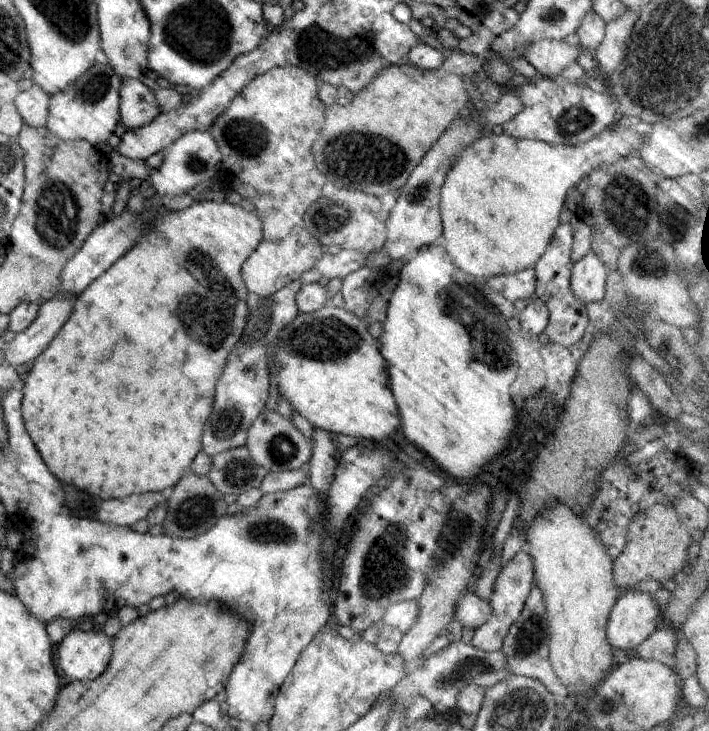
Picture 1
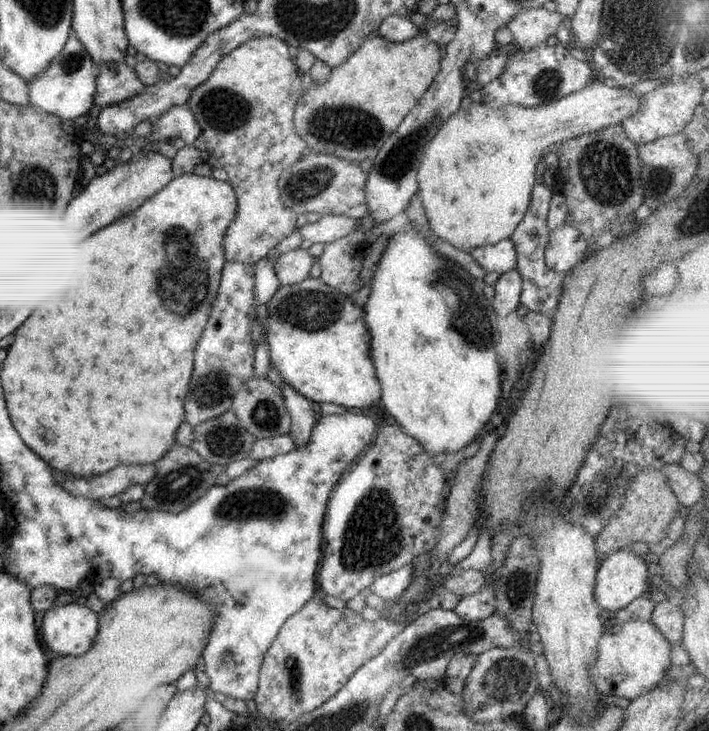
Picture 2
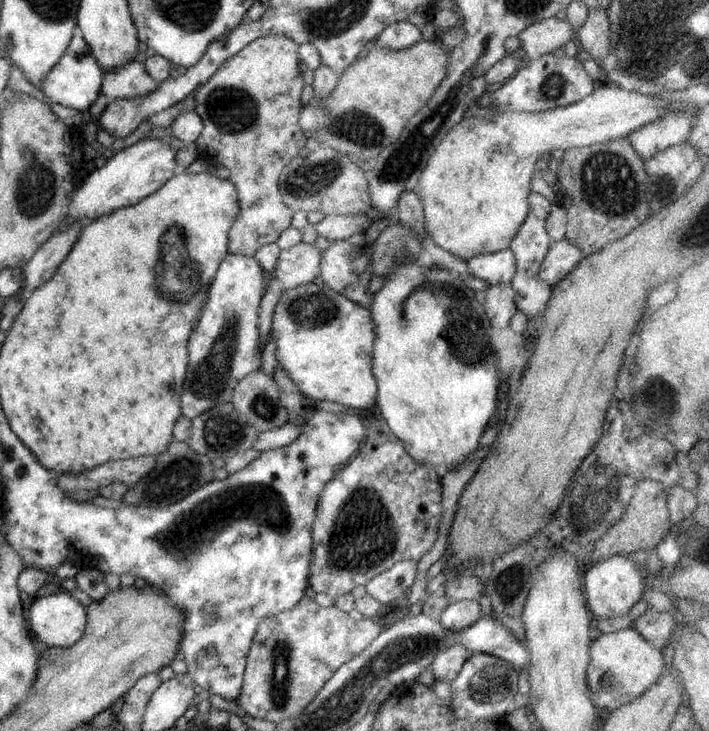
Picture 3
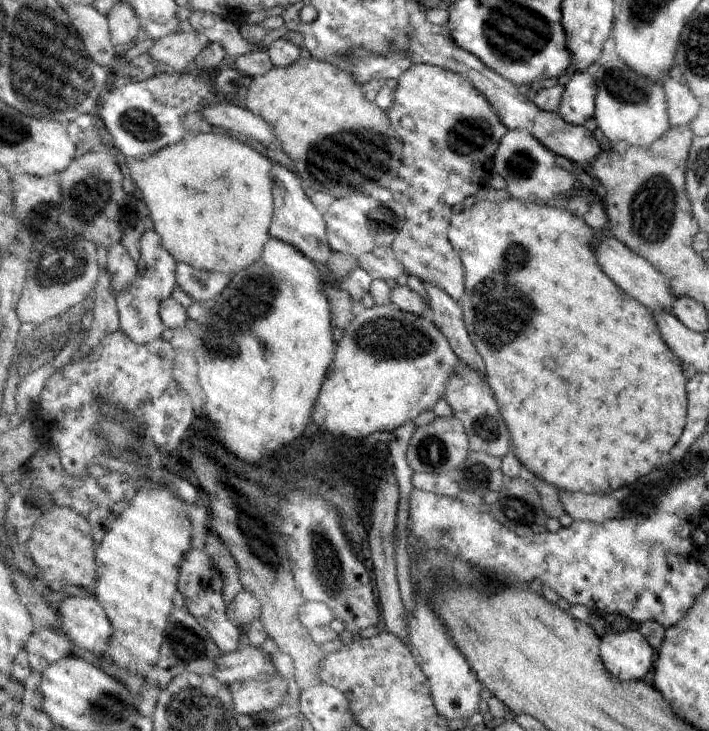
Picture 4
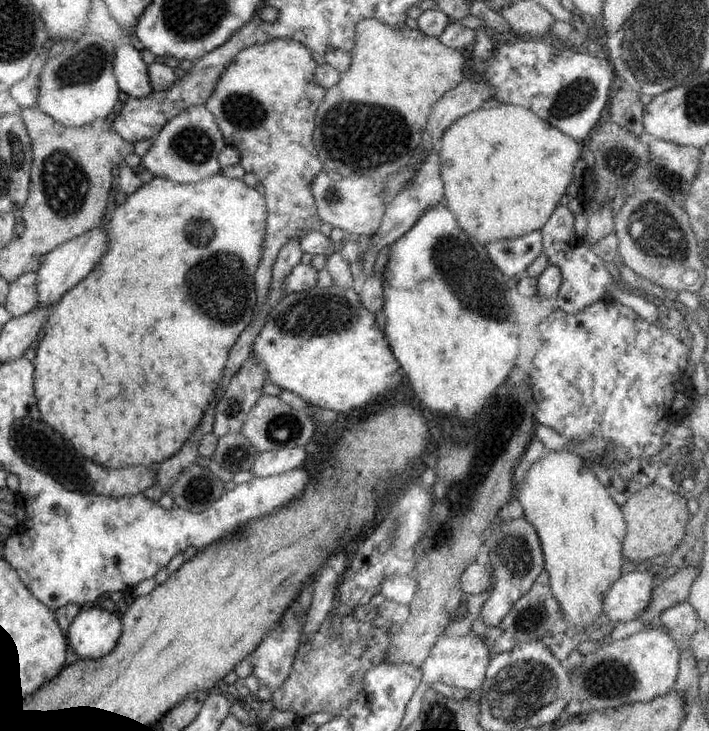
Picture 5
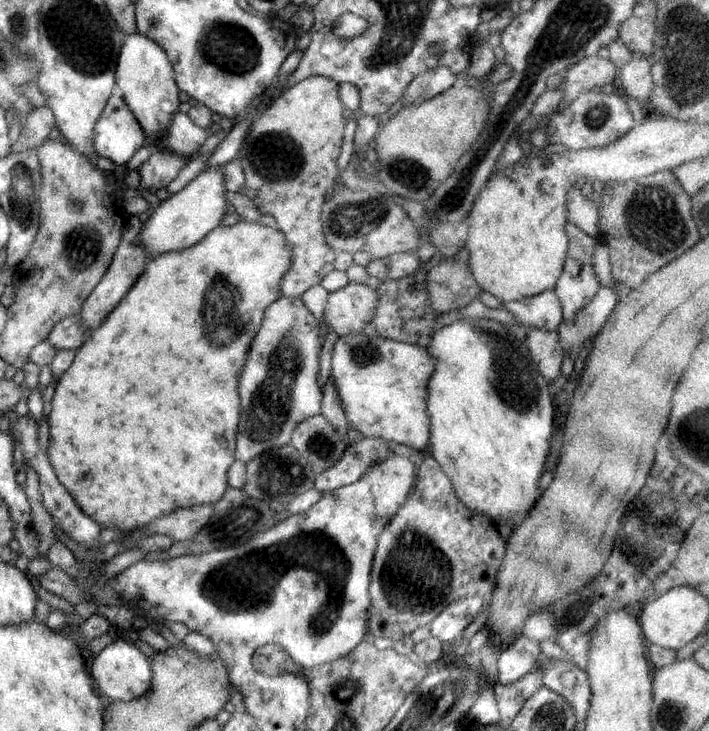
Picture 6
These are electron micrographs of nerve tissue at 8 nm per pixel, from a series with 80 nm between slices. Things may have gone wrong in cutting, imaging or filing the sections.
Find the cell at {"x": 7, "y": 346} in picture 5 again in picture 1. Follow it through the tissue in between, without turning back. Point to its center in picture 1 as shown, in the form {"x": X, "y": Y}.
{"x": 29, "y": 343}

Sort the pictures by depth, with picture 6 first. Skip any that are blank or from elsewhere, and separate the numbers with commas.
6, 3, 2, 1, 4, 5

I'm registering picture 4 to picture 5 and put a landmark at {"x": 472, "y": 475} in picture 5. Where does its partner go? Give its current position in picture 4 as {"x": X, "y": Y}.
{"x": 250, "y": 501}

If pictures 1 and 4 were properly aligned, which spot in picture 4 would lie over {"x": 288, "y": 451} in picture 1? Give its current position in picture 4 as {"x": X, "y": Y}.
{"x": 420, "y": 451}

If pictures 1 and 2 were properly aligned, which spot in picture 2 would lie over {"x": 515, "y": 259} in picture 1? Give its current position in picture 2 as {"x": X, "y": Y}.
{"x": 490, "y": 225}

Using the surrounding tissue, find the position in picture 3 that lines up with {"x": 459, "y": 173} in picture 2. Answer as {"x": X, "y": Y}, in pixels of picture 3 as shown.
{"x": 459, "y": 176}

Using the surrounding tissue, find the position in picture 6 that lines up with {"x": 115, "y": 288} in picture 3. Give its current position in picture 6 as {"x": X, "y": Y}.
{"x": 161, "y": 338}

